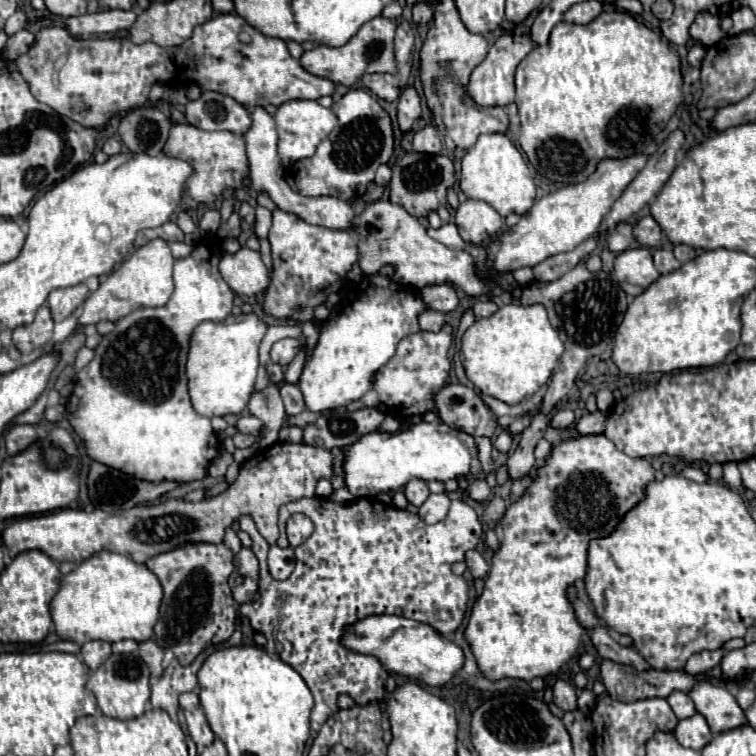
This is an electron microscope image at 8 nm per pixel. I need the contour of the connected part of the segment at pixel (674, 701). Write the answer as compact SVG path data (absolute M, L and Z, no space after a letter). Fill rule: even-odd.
M672 692L666 700L668 700L668 704L672 706L672 710L674 710L674 714L676 714L678 720L696 714L694 702L692 702L692 700L688 698L688 694L684 694L684 692Z

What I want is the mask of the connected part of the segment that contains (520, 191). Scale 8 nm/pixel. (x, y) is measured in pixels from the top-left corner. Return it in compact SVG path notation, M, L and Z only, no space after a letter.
M504 134L478 136L478 142L462 158L460 188L466 194L466 198L490 204L502 218L506 218L510 212L516 214L528 212L536 198L536 186L524 162L524 156Z

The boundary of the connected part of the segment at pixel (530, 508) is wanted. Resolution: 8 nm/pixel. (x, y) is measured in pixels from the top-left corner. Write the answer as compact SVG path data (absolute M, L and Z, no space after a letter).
M592 434L592 436L578 436L578 438L568 438L568 440L560 440L552 446L552 452L546 460L544 466L540 466L536 470L536 476L532 480L532 484L526 488L526 492L514 502L510 504L510 508L506 510L504 518L502 518L502 542L500 542L500 548L496 550L494 558L492 558L492 568L490 568L490 574L486 578L486 584L484 584L484 592L482 596L476 600L474 608L472 608L472 614L470 614L470 622L468 622L468 628L464 632L466 640L470 642L472 646L472 652L476 656L476 662L478 662L478 668L482 670L482 674L490 680L500 680L500 678L522 678L522 680L532 680L532 678L538 678L538 676L548 676L548 674L556 674L578 650L580 642L582 642L582 634L584 634L584 628L580 626L578 618L576 618L576 612L574 612L574 604L572 600L568 598L568 588L570 586L576 586L580 580L584 580L586 576L586 570L588 570L588 544L590 540L594 538L606 538L610 536L616 526L624 520L626 512L630 512L638 502L644 500L646 496L646 486L656 478L656 470L654 466L646 460L646 458L632 458L632 456L626 456L624 452L620 452L604 434Z

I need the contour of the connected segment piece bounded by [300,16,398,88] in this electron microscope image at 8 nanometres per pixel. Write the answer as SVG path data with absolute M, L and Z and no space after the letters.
M378 16L370 22L366 22L356 32L356 36L352 36L340 48L316 46L310 52L304 52L300 58L300 64L314 76L320 76L334 84L352 88L364 74L376 74L376 72L394 74L394 72L398 72L398 64L394 60L394 34L396 34L396 24L392 20L386 20L384 16Z

